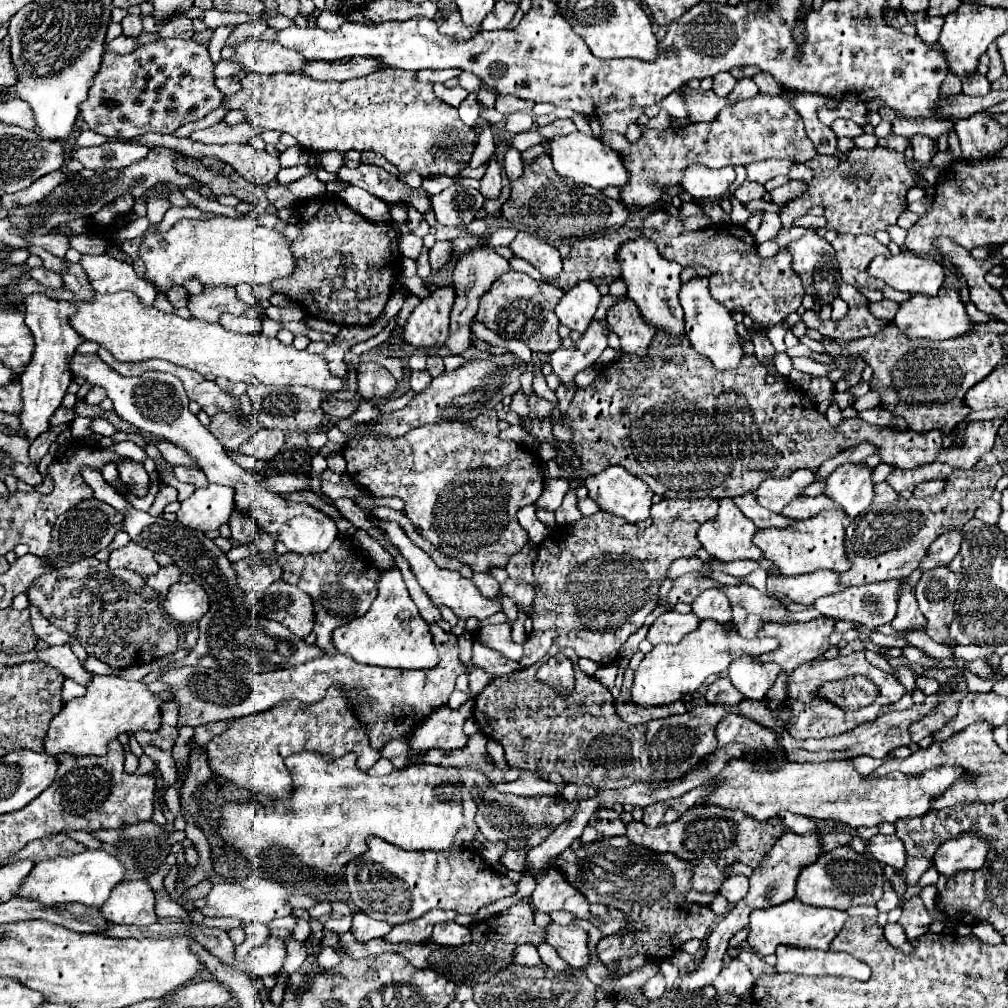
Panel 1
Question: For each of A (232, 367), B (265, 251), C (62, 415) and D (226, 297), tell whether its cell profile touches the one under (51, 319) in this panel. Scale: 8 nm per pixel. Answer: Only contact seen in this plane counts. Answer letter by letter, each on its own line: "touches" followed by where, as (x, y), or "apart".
A: touches (60, 299)
B: apart
C: touches (51, 415)
D: apart

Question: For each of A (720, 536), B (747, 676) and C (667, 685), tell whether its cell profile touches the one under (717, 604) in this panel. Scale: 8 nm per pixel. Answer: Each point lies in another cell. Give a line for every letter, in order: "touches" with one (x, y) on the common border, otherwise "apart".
A: apart
B: apart
C: touches (714, 621)

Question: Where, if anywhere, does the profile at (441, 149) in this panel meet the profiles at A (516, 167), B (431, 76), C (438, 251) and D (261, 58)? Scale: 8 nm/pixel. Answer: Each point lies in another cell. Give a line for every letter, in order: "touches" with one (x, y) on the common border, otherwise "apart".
A: apart
B: touches (422, 80)
C: apart
D: touches (273, 73)

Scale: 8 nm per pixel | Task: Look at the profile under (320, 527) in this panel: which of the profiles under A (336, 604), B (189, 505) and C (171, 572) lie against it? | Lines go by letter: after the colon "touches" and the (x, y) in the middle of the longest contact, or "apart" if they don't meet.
A: touches (315, 553)
B: touches (227, 486)
C: apart

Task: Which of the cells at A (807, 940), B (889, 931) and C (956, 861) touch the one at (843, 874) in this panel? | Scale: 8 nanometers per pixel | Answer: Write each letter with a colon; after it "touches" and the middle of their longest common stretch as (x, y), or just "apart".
A: touches (818, 907)
B: apart
C: apart

